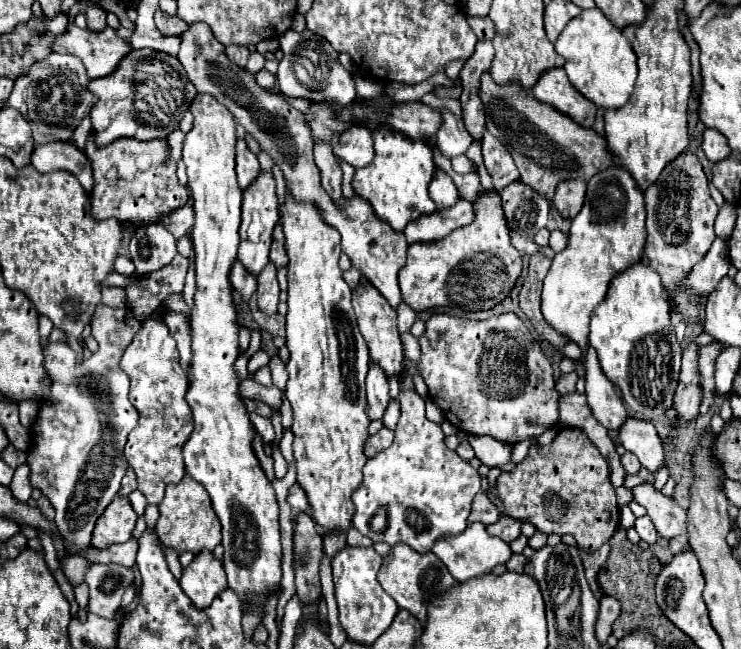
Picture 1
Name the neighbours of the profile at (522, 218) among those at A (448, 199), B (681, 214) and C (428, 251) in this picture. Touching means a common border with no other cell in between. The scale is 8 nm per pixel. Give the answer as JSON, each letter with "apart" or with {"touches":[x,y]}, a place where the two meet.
{"A":"apart","B":"apart","C":{"touches":[504,212]}}

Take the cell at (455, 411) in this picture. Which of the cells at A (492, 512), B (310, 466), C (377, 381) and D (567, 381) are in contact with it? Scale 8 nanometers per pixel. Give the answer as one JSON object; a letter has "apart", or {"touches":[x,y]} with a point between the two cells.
{"A":"apart","B":"apart","C":"apart","D":{"touches":[555,388]}}

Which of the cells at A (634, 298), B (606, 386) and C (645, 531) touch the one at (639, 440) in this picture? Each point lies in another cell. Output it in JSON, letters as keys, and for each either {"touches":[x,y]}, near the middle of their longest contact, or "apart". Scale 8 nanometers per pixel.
{"A":{"touches":[641,418]},"B":{"touches":[623,422]},"C":"apart"}

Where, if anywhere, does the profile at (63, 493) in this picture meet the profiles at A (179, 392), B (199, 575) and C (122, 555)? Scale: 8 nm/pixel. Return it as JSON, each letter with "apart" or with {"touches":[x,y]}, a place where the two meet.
{"A":{"touches":[128,394]},"B":"apart","C":{"touches":[82,548]}}

